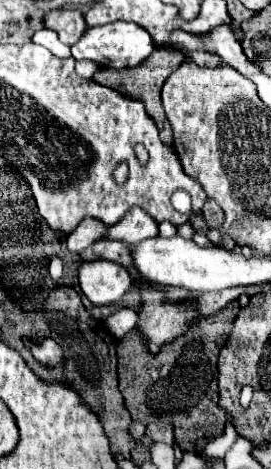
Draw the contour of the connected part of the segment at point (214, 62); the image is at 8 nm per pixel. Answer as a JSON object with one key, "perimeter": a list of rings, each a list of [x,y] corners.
{"perimeter":[[[187,52],[185,54],[189,60],[197,62],[199,66],[219,66],[221,60],[215,54],[205,54],[205,52]]]}

